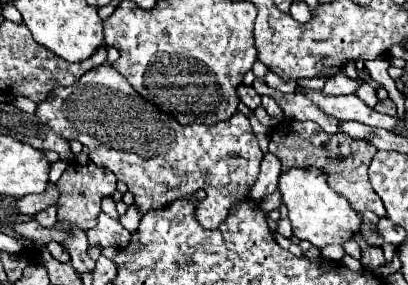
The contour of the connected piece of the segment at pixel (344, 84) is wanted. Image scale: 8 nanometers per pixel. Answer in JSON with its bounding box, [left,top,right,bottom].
[322,74,364,96]

